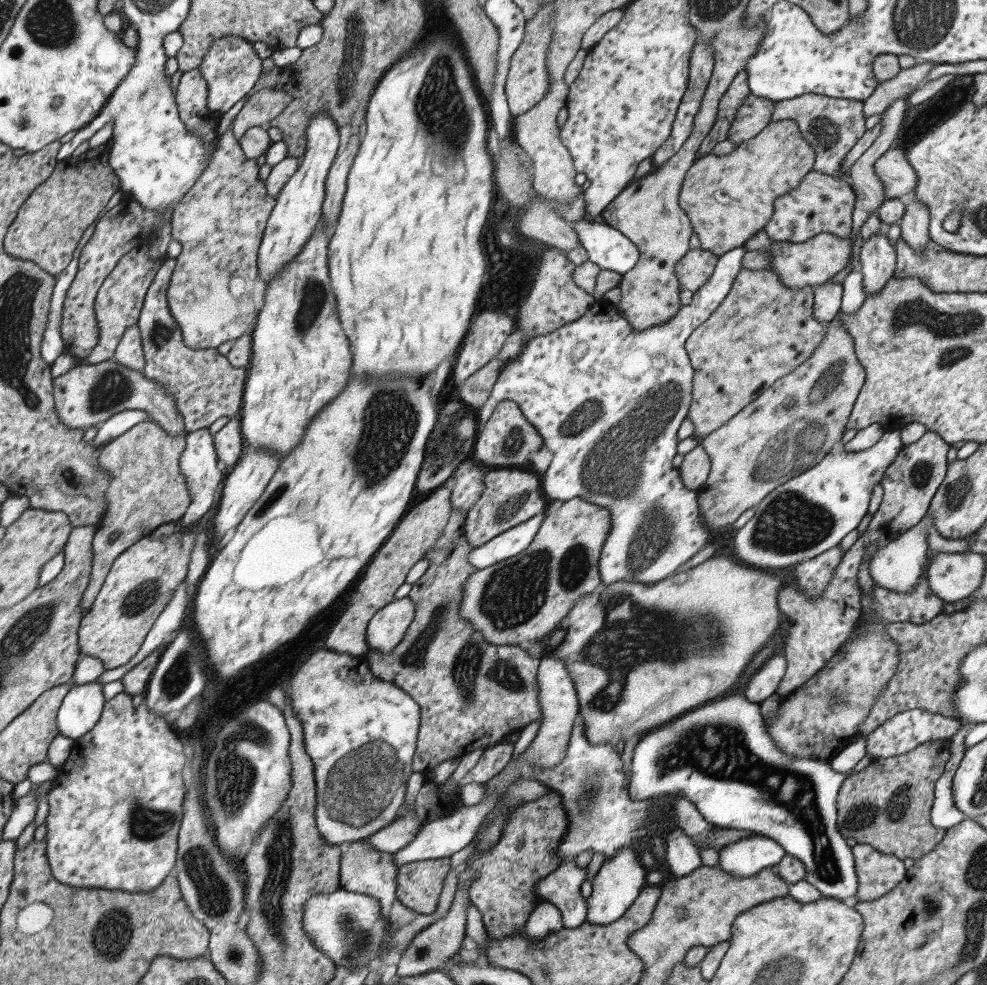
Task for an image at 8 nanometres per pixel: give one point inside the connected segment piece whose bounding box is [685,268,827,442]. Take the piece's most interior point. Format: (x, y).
(763, 330)

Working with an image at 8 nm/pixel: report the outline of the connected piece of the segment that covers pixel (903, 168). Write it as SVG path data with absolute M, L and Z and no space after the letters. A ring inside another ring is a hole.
M890 149L876 160L874 172L884 184L886 199L906 199L916 191L918 176L902 149Z

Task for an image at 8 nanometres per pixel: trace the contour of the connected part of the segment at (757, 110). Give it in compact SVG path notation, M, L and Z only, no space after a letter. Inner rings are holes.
M749 94L738 108L738 114L728 128L728 140L739 144L742 141L754 138L764 130L772 120L774 102L766 98Z

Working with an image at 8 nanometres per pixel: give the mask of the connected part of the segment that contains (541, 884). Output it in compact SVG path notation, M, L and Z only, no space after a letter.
M562 862L556 871L536 883L536 894L542 896L544 902L555 904L560 910L563 927L574 928L586 921L588 908L586 899L580 895L580 885L585 882L588 868L579 868L576 862Z

